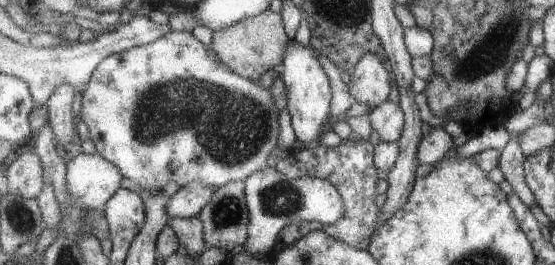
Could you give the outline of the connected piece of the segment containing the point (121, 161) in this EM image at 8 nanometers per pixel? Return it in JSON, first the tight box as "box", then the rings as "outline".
{"box":[79,31,280,195],"outline":[[[170,31],[153,43],[105,58],[94,71],[89,85],[81,90],[81,94],[82,109],[79,117],[88,126],[90,138],[97,152],[119,166],[125,177],[132,179],[151,195],[164,193],[162,190],[166,190],[168,184],[178,184],[182,188],[193,182],[202,181],[208,186],[219,188],[232,181],[245,182],[251,174],[268,167],[268,156],[274,150],[280,136],[280,110],[276,108],[269,89],[262,88],[256,81],[236,74],[210,47],[208,49],[194,34],[186,31]]]}

